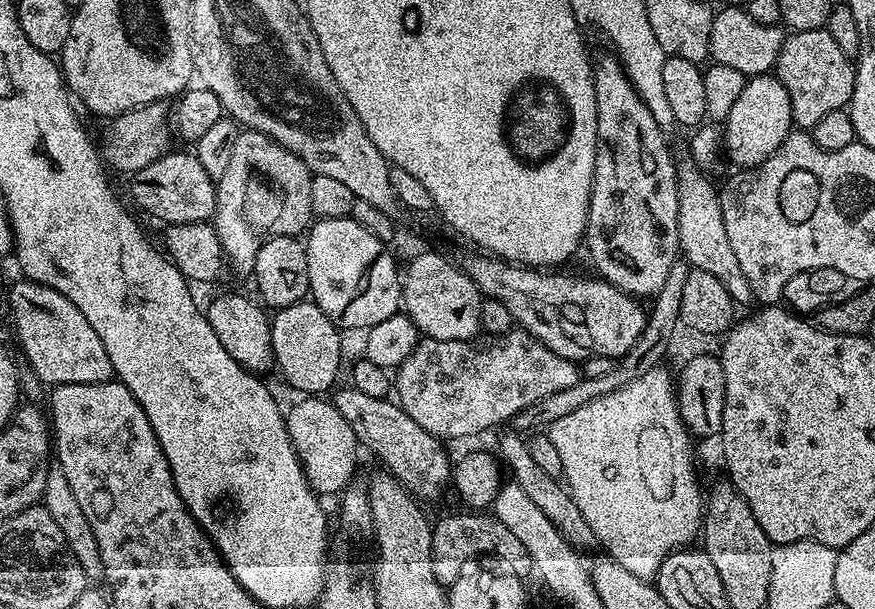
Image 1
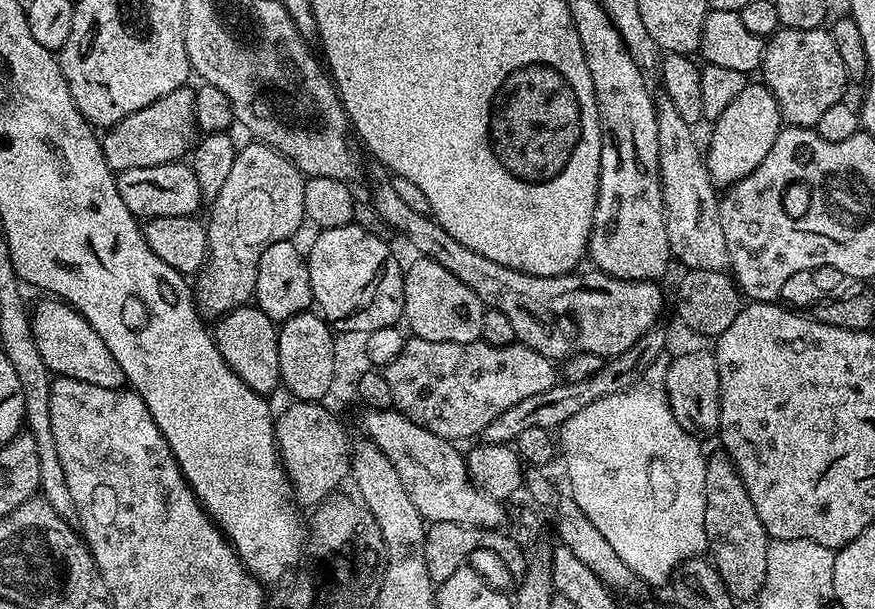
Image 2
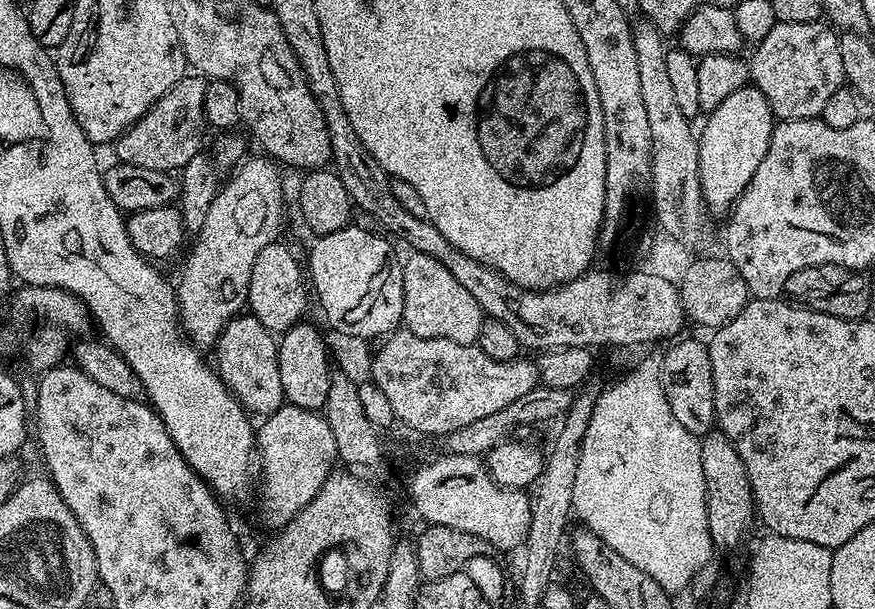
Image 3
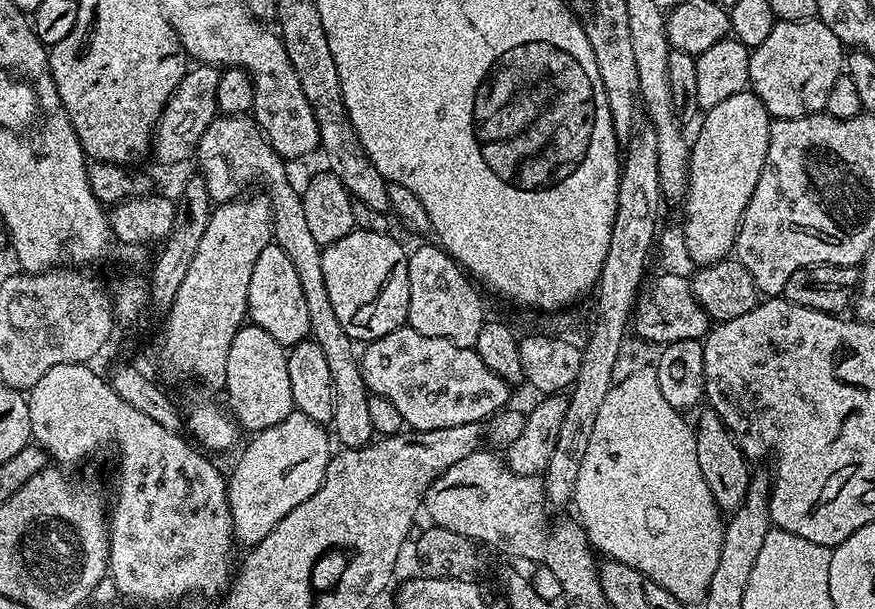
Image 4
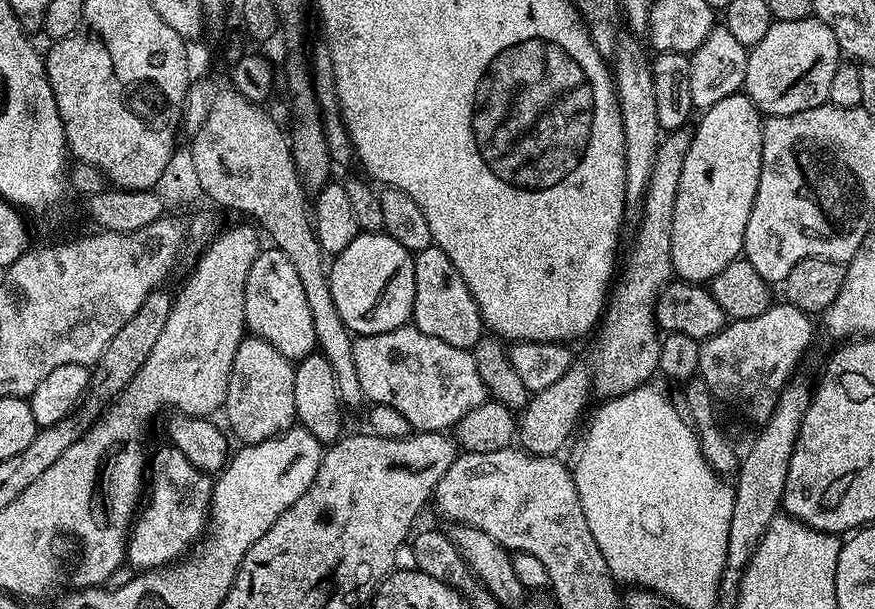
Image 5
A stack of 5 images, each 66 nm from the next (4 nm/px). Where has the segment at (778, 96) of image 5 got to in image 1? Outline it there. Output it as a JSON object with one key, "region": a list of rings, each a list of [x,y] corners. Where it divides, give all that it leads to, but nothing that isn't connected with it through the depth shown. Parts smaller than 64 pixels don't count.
{"region":[[[827,27],[785,35],[774,75],[786,86],[786,94],[790,94],[792,123],[797,129],[810,130],[825,114],[834,114],[834,110],[851,105],[856,70],[842,46],[830,38]]]}

